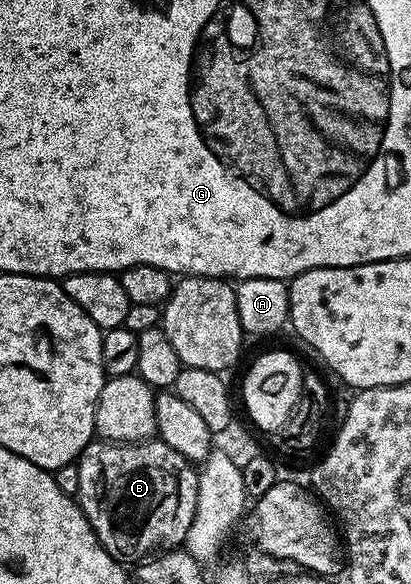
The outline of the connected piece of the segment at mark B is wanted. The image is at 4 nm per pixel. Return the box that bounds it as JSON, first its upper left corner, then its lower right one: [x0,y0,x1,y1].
[77,437,199,561]

